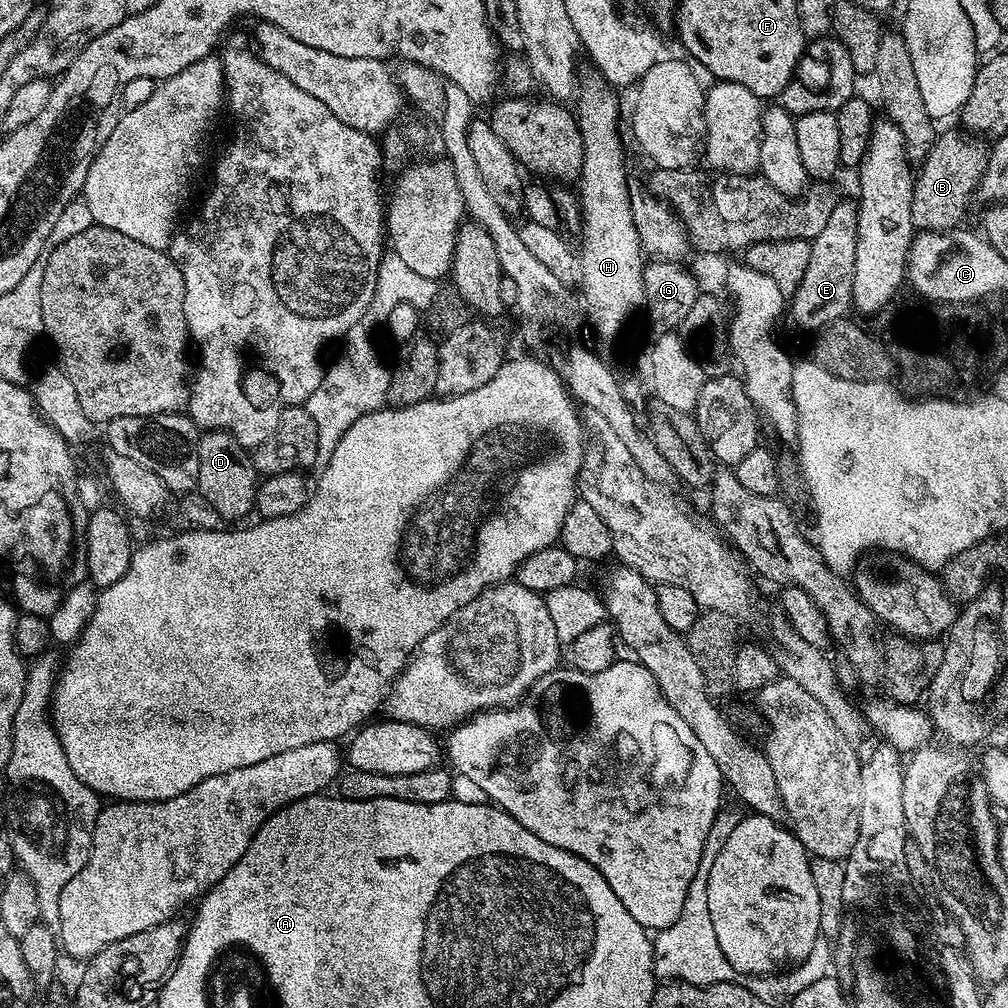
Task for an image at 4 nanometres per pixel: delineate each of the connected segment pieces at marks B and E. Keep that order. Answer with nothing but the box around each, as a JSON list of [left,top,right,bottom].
[[912,131,989,232],[790,199,858,334]]

